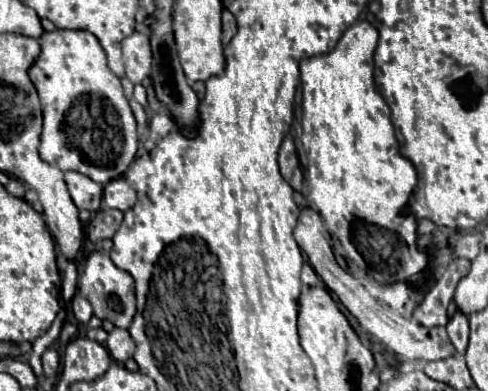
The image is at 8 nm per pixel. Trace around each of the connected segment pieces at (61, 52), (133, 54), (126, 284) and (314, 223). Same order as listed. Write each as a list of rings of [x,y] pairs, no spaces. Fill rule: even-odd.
[[[56,29],[44,31],[38,43],[40,55],[28,75],[42,101],[40,157],[62,171],[78,171],[102,185],[120,177],[136,157],[136,121],[120,79],[108,69],[108,59],[98,39],[80,29]],[[84,103],[90,109],[86,121],[80,111]]]
[[[134,31],[130,37],[120,41],[120,51],[124,53],[122,63],[126,77],[132,83],[142,83],[152,71],[152,59],[154,59],[148,35]]]
[[[94,251],[88,261],[86,261],[86,267],[82,271],[82,277],[80,277],[80,293],[94,305],[94,315],[98,319],[108,319],[112,321],[116,327],[122,327],[122,329],[128,329],[128,325],[132,323],[134,315],[136,315],[136,307],[134,307],[134,279],[118,269],[112,259],[104,253],[104,251]],[[96,283],[102,283],[104,291],[102,293],[96,293],[94,291],[94,285]]]
[[[304,209],[298,217],[298,225],[294,229],[294,239],[300,247],[300,251],[306,255],[308,263],[312,265],[312,269],[318,273],[318,277],[322,279],[322,283],[340,299],[340,303],[352,313],[352,317],[360,323],[360,315],[364,315],[362,311],[368,311],[368,307],[372,307],[372,297],[370,293],[358,283],[356,277],[352,277],[350,273],[346,273],[334,259],[334,253],[332,253],[332,247],[330,243],[324,239],[322,235],[322,223],[320,223],[320,217],[312,211],[312,209]]]

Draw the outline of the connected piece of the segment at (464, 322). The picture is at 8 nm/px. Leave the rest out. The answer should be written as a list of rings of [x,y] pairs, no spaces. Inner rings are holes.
[[[456,313],[454,317],[450,317],[448,325],[446,325],[446,331],[448,331],[448,339],[452,341],[454,349],[458,353],[464,353],[466,351],[466,345],[468,345],[468,319],[464,313]]]

